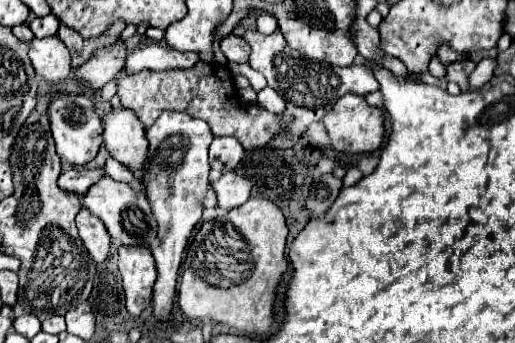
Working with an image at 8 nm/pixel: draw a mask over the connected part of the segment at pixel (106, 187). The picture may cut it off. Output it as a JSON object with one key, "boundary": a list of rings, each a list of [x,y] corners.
{"boundary":[[[103,176],[83,196],[83,206],[91,214],[95,214],[97,218],[103,220],[103,224],[109,230],[111,238],[115,238],[119,244],[145,246],[149,250],[153,250],[159,244],[159,240],[157,240],[157,222],[155,222],[151,204],[147,202],[147,196],[139,186],[125,184],[125,182],[115,182],[113,178]]]}

